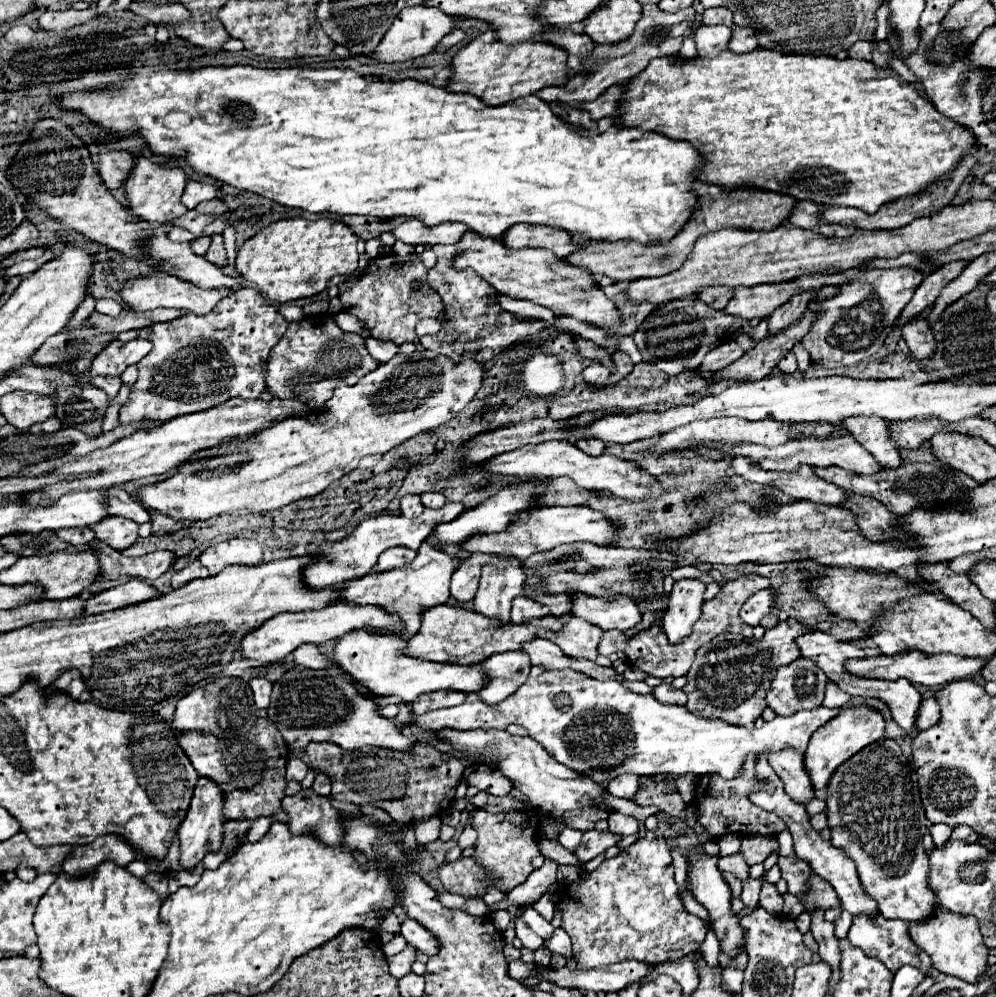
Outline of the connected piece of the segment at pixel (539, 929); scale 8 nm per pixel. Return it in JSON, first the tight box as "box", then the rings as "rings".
{"box":[522,906,554,940],"rings":[[[532,906],[530,908],[526,908],[524,910],[524,914],[522,914],[522,920],[538,934],[538,936],[542,936],[544,940],[548,940],[550,936],[552,936],[552,930],[554,930],[554,926],[550,924],[550,922],[546,922]]]}

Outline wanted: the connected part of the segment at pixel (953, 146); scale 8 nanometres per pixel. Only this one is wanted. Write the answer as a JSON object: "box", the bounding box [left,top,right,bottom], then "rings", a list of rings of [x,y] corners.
{"box":[620,48,976,212],"rings":[[[756,48],[754,52],[748,54],[736,54],[730,50],[724,50],[724,54],[712,58],[712,60],[702,60],[702,58],[692,58],[692,60],[678,60],[672,56],[662,56],[654,58],[644,72],[640,72],[636,78],[632,78],[626,86],[622,104],[620,104],[620,124],[630,126],[630,128],[640,128],[640,130],[650,130],[664,134],[672,140],[686,140],[692,146],[696,146],[698,152],[706,158],[704,166],[696,172],[696,178],[702,182],[712,182],[720,184],[726,188],[736,188],[740,184],[754,186],[754,188],[766,188],[772,192],[788,194],[794,196],[796,200],[812,200],[822,206],[854,206],[864,212],[876,212],[882,204],[888,204],[892,200],[904,198],[904,196],[916,196],[924,192],[928,186],[936,182],[936,178],[942,178],[950,174],[962,160],[964,156],[970,154],[970,150],[976,146],[976,138],[972,130],[960,126],[952,118],[946,118],[940,114],[932,102],[922,96],[916,88],[916,84],[902,80],[900,74],[896,74],[892,68],[876,68],[868,60],[852,60],[852,58],[832,58],[832,56],[814,56],[814,54],[782,54],[774,50],[764,50]]]}

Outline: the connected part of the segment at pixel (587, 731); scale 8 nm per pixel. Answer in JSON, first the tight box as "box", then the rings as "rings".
{"box":[410,670,838,782],"rings":[[[558,670],[544,672],[538,678],[528,678],[514,694],[510,694],[500,704],[484,704],[476,694],[468,694],[468,698],[456,708],[442,708],[422,716],[410,718],[410,724],[420,726],[424,732],[438,732],[442,728],[454,730],[476,730],[476,728],[498,728],[504,730],[508,724],[520,724],[528,730],[528,736],[540,742],[552,758],[560,764],[576,770],[594,782],[606,782],[620,774],[638,774],[638,776],[654,776],[654,774],[720,774],[722,778],[738,778],[744,772],[744,760],[748,754],[772,754],[784,748],[792,748],[798,752],[806,752],[810,736],[832,720],[838,710],[828,710],[824,706],[812,710],[800,710],[800,714],[780,718],[776,716],[770,722],[764,722],[760,728],[734,726],[718,718],[702,718],[688,712],[684,706],[660,704],[652,698],[652,694],[636,694],[628,690],[618,680],[596,680],[588,674],[576,670]]]}

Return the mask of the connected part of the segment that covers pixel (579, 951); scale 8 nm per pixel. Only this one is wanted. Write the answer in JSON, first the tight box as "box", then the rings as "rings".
{"box":[558,830,708,970],"rings":[[[648,830],[646,838],[638,840],[616,858],[602,862],[586,880],[564,886],[564,894],[558,906],[564,912],[562,928],[572,938],[574,956],[580,970],[602,968],[622,960],[640,960],[648,964],[662,964],[668,960],[676,960],[688,956],[690,950],[698,950],[708,932],[703,920],[688,914],[680,906],[678,886],[674,882],[672,852],[660,830],[656,832]]]}

